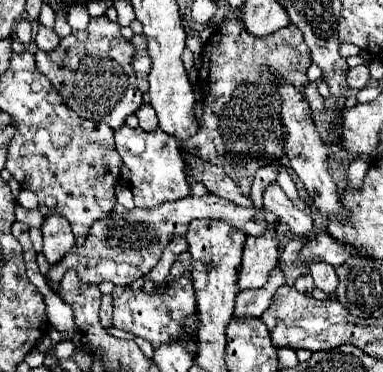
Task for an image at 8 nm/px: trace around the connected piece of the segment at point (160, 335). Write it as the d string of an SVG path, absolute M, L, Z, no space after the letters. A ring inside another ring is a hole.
M177 283L177 287L165 287L165 293L153 293L145 295L141 289L131 291L129 287L117 285L113 291L113 325L117 329L125 329L137 337L143 337L151 341L151 345L157 349L161 343L169 343L169 339L175 339L181 335L181 319L189 315L189 311L195 311L195 291L191 283Z

